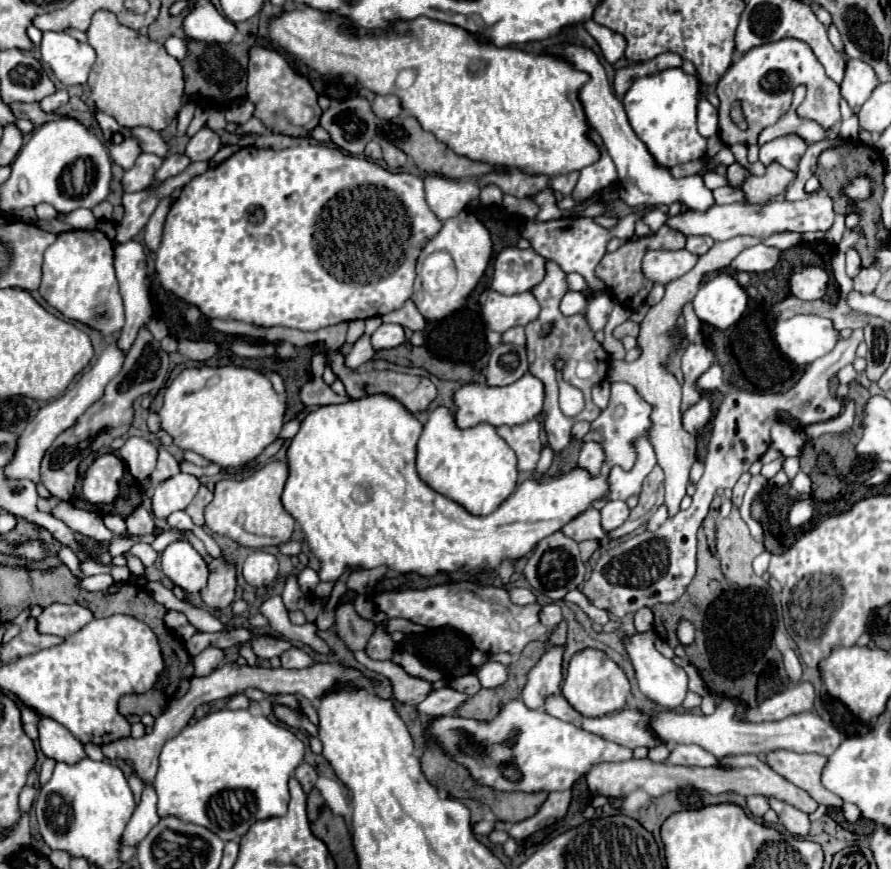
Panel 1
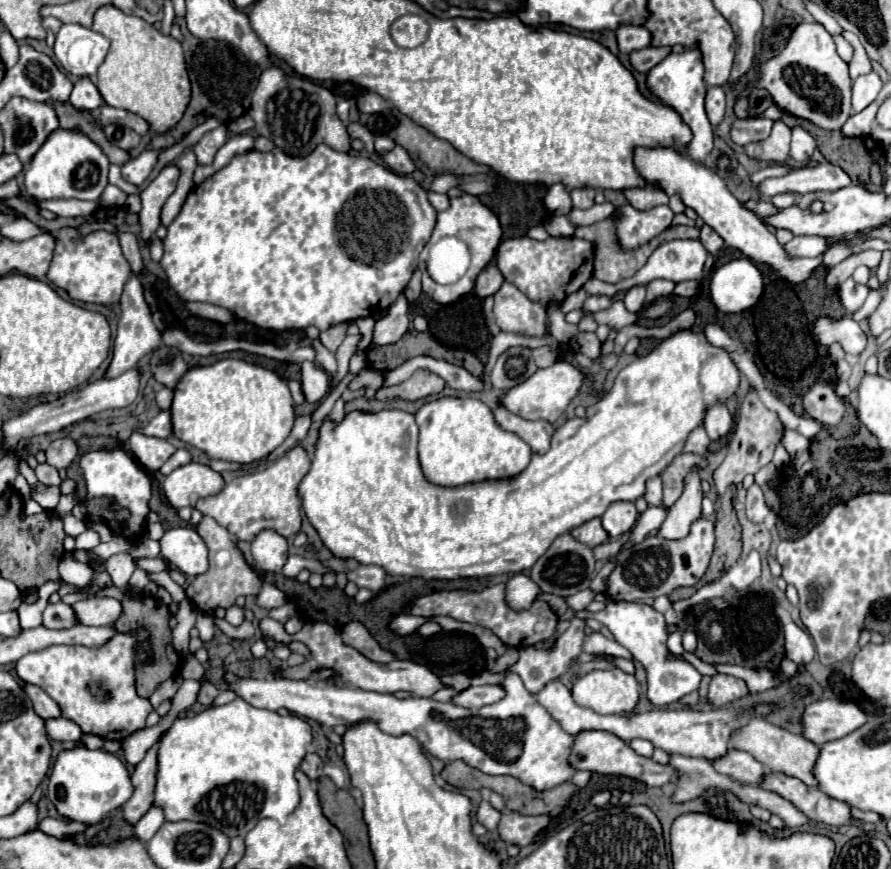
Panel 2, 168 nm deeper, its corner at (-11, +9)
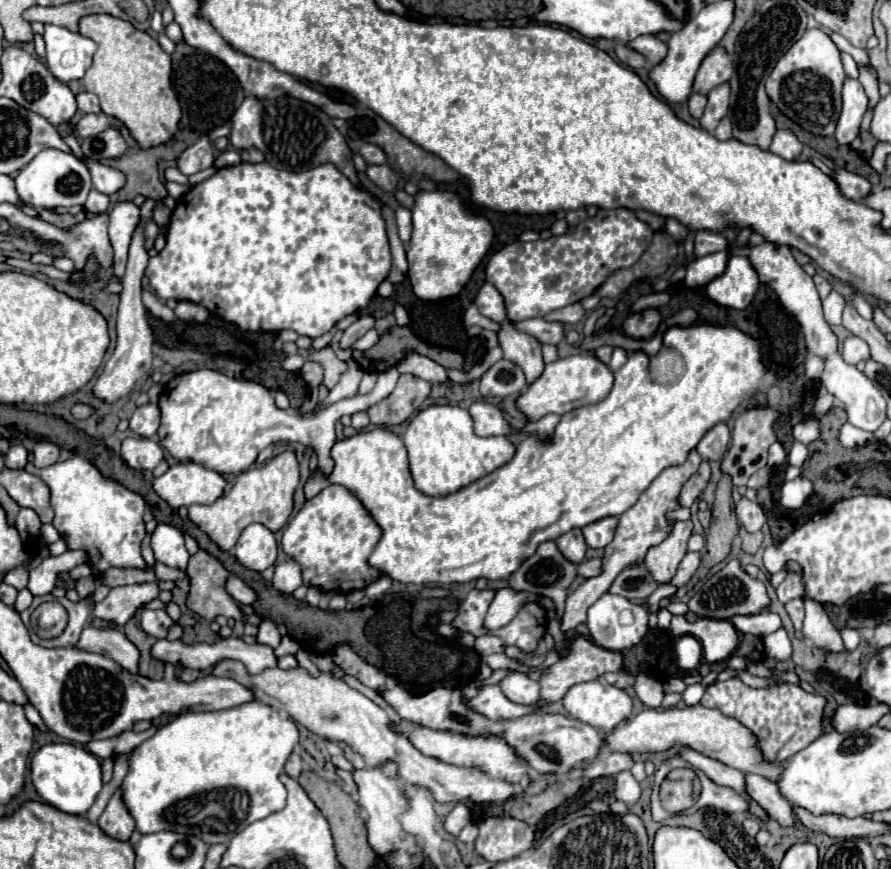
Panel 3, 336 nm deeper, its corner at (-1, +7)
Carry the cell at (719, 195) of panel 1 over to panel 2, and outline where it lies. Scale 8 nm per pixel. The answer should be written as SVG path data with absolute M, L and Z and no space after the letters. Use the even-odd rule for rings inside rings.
M820 164L816 168L802 168L794 170L788 176L782 178L768 178L756 186L762 198L770 198L782 192L794 192L794 194L806 194L816 190L840 190L852 184L852 178L834 164Z

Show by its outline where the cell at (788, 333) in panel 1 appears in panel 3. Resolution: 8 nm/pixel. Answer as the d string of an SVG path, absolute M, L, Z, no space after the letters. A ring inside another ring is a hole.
M848 336L848 338L844 338L842 358L844 358L848 364L858 364L860 360L868 360L868 358L870 358L868 344L866 344L862 338L858 338L858 336Z

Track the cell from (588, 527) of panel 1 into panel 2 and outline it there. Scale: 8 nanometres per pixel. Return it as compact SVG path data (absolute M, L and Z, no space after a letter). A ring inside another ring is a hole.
M594 518L594 520L584 522L582 526L574 528L570 534L572 534L578 542L582 542L584 546L588 546L588 548L594 548L594 546L598 546L598 544L604 544L604 542L608 542L608 538L610 538L608 532L602 528L600 518Z

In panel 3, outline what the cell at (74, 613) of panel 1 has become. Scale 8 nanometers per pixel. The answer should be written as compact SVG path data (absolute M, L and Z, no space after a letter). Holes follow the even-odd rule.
M158 582L152 584L144 584L144 586L118 586L112 588L110 594L94 604L92 608L92 618L98 620L106 620L110 624L116 624L122 628L122 624L126 624L126 620L130 620L138 606L156 598L158 596Z

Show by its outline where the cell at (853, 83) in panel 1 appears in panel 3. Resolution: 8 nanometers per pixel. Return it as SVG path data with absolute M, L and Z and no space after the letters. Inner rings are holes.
M846 78L844 88L842 88L842 98L844 98L844 106L842 106L842 114L838 118L836 140L840 144L850 144L858 136L860 122L862 122L862 116L868 106L868 98L864 94L862 84L854 78Z

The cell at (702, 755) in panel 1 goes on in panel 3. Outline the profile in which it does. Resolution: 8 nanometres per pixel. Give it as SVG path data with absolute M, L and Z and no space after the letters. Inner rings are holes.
M744 774L746 776L746 792L772 816L780 822L780 826L792 826L796 816L792 814L790 802L780 794L778 786L764 776Z

